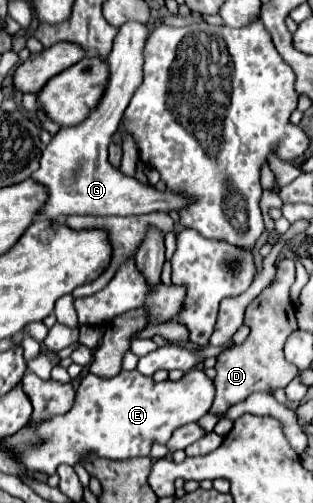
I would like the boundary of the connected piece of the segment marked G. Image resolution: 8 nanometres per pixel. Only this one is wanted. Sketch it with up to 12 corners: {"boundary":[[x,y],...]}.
{"boundary":[[148,26],[120,28],[108,86],[90,120],[62,128],[32,180],[38,210],[136,216],[180,210],[108,162],[142,82]]}

